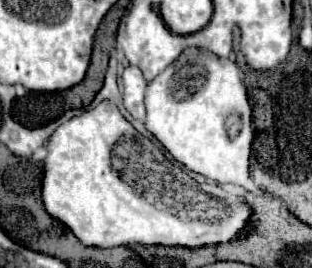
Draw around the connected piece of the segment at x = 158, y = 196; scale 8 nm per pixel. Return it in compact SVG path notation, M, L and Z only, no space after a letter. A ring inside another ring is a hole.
M105 100L101 102L99 106L91 108L91 110L83 110L83 114L71 118L69 122L65 122L63 126L57 128L57 132L51 136L49 144L49 154L45 158L45 178L43 178L43 202L45 202L45 208L47 212L57 218L59 222L63 222L67 228L71 228L71 232L85 244L85 246L99 246L99 248L115 248L115 246L133 246L133 244L153 244L153 246L183 246L183 248L201 248L201 246L217 246L217 244L225 244L229 240L239 240L239 238L245 238L249 234L249 228L251 228L251 214L253 214L253 208L249 204L245 204L243 200L239 200L237 196L229 196L227 192L221 192L221 190L211 190L211 182L197 182L195 178L191 178L183 168L179 168L177 164L169 162L163 152L145 136L141 136L125 118L123 114L119 112L119 108ZM125 140L131 140L135 142L135 146L127 148L127 162L121 162L119 154L113 152L113 146L117 150L117 144L125 142Z

